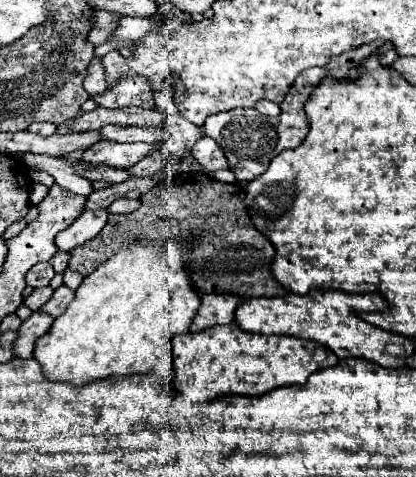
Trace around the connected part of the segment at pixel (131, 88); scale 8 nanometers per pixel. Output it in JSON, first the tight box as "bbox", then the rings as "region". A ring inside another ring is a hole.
{"bbox":[93,75,155,109],"region":[[[143,75],[121,77],[111,89],[107,89],[101,95],[93,95],[93,99],[99,107],[135,105],[135,107],[143,107],[143,109],[155,109],[151,85]]]}

